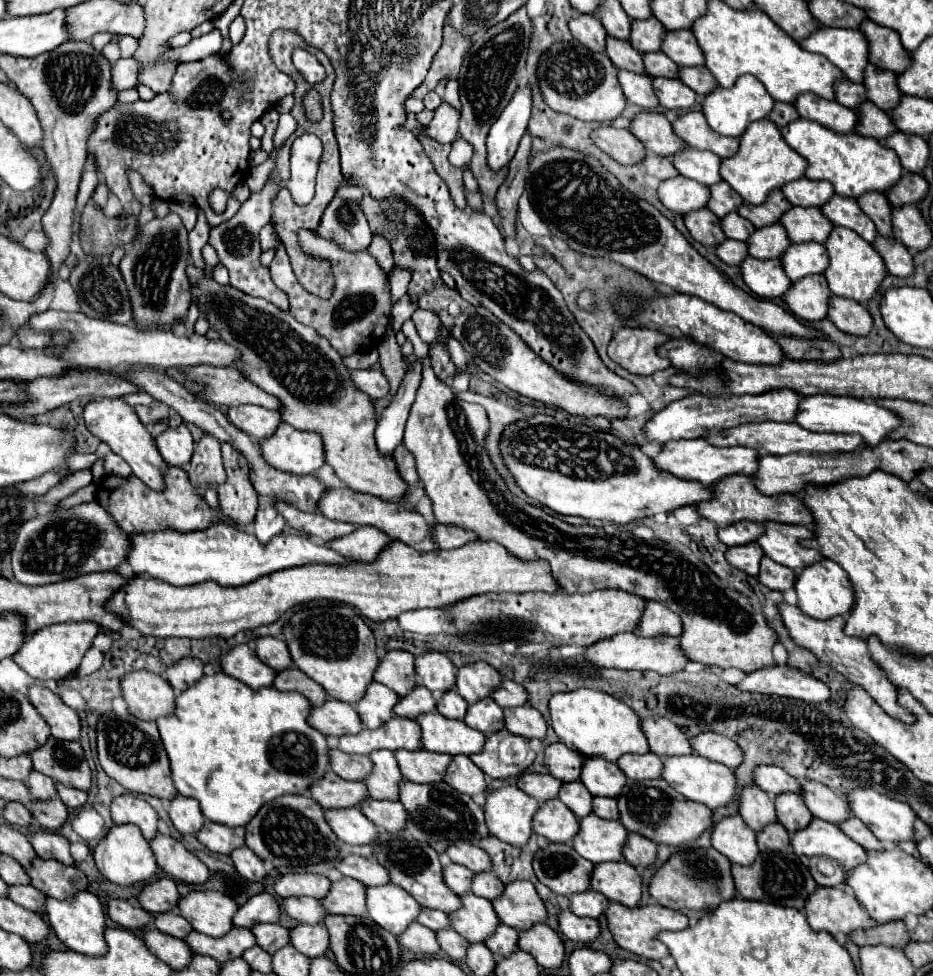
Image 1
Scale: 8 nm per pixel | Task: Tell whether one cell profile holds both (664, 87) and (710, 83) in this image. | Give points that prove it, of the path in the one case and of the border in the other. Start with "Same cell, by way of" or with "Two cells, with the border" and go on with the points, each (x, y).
Two cells, with the border (679, 79), (682, 82), (684, 82), (686, 86), (689, 86), (692, 90), (694, 90), (699, 99)

